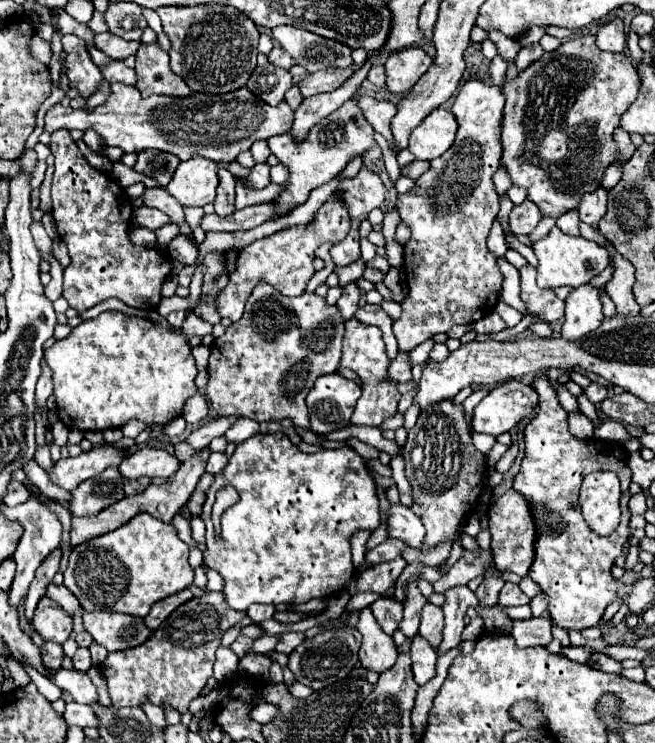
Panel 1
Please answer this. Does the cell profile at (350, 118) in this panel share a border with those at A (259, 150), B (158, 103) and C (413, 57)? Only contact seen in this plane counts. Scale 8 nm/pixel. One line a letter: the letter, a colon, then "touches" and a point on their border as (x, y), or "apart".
A: touches (268, 146)
B: touches (278, 134)
C: apart

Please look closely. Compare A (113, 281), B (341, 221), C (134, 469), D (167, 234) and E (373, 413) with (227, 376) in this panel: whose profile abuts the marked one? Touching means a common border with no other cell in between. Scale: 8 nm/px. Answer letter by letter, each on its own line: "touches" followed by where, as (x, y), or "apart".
A: apart
B: touches (273, 289)
C: apart
D: apart
E: touches (341, 345)

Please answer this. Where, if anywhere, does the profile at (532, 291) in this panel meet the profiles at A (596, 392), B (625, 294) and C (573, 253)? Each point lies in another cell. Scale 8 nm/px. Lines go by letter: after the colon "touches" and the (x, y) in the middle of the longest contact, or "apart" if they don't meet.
A: apart
B: apart
C: touches (540, 285)

